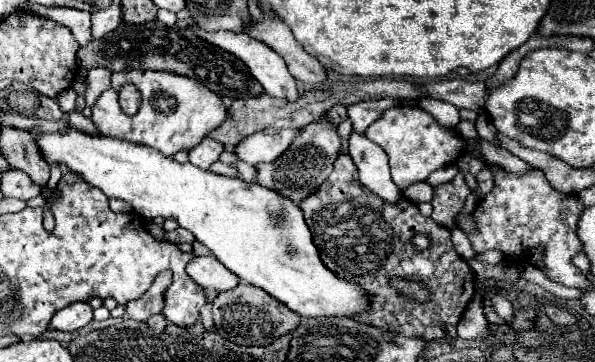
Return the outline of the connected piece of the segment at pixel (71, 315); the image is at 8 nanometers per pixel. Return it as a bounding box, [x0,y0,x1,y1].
[50,302,92,332]

